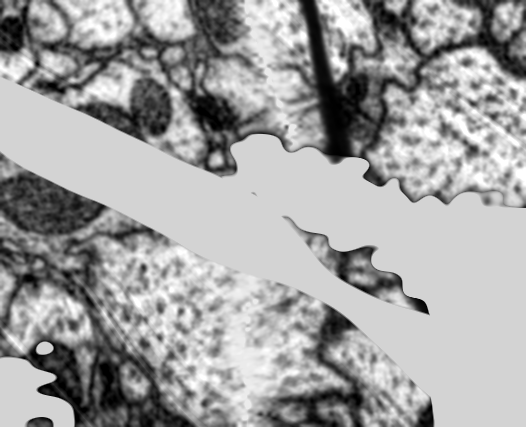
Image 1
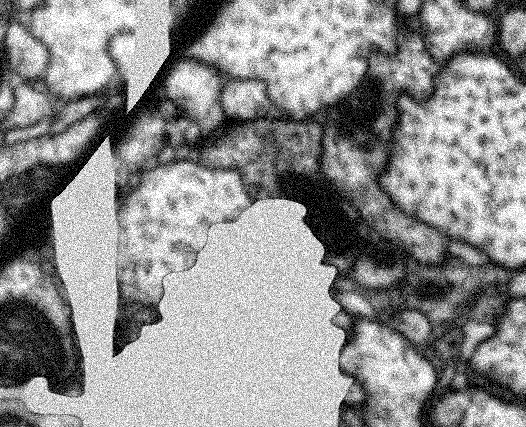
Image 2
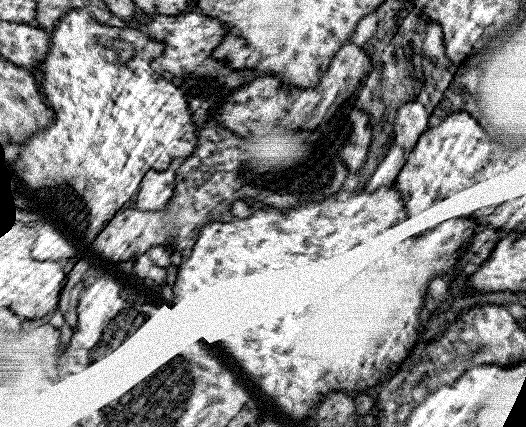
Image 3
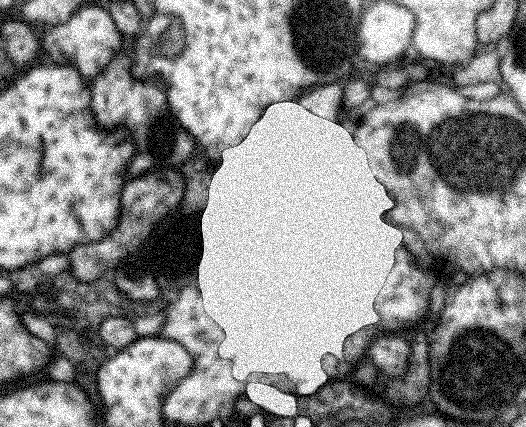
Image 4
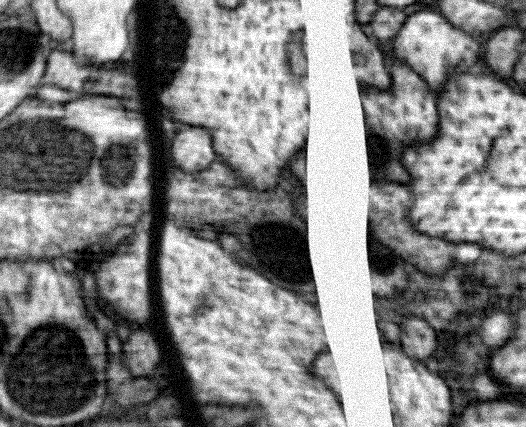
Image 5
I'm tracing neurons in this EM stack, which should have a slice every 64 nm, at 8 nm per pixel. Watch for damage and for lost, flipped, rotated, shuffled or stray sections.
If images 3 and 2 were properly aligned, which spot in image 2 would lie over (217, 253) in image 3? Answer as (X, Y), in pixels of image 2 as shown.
(215, 196)

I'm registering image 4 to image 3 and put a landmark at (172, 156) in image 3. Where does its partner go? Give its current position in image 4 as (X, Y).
(242, 130)

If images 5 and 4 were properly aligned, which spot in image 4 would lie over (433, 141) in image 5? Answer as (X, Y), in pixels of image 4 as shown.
(100, 135)

